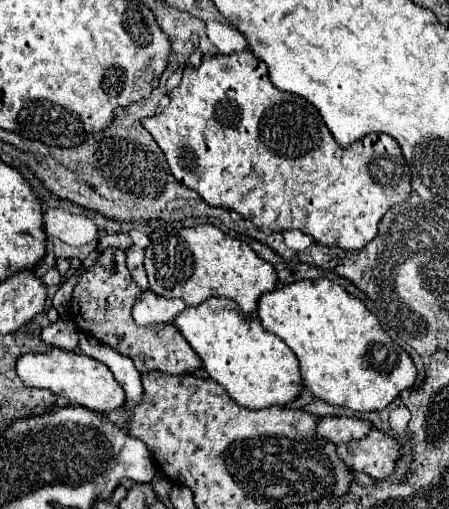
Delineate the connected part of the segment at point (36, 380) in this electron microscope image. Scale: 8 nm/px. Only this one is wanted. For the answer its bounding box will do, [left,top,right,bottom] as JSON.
[17,348,125,412]

